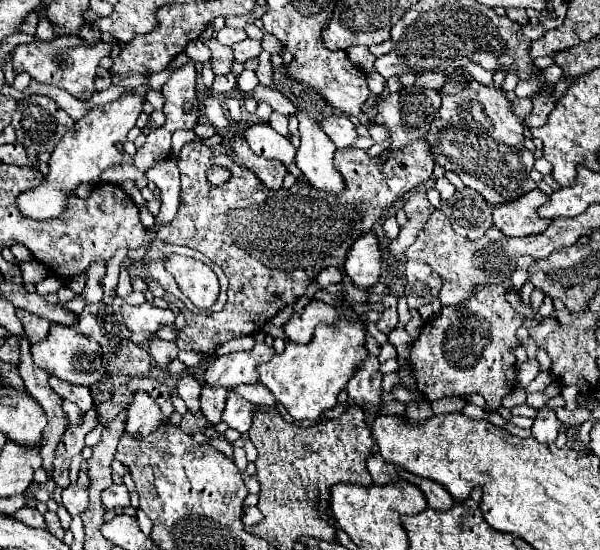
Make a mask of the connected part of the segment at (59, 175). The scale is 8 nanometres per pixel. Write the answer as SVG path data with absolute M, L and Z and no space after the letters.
M125 93L107 105L91 109L85 117L75 121L73 131L67 131L55 145L45 181L35 191L27 191L17 197L19 211L31 219L53 219L65 211L67 193L79 183L99 183L99 177L107 167L115 163L131 163L131 157L123 151L123 141L127 141L129 129L135 127L137 117L143 113L143 103L145 95Z

